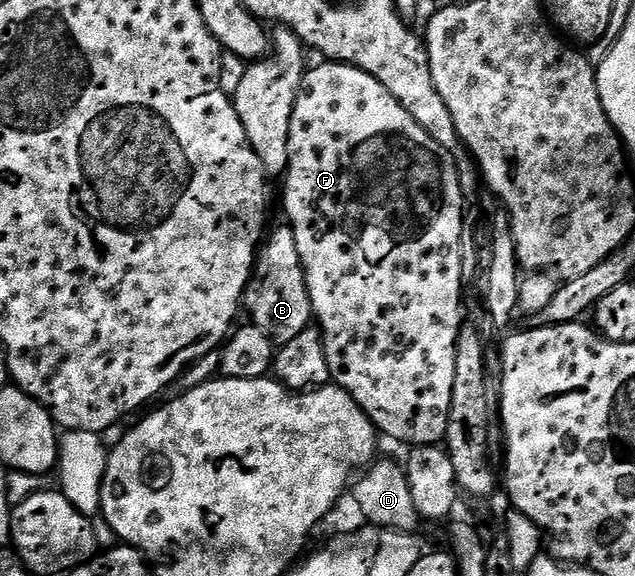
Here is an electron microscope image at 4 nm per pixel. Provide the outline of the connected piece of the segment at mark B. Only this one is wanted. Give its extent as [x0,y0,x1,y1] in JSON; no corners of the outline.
[251,225,314,345]

